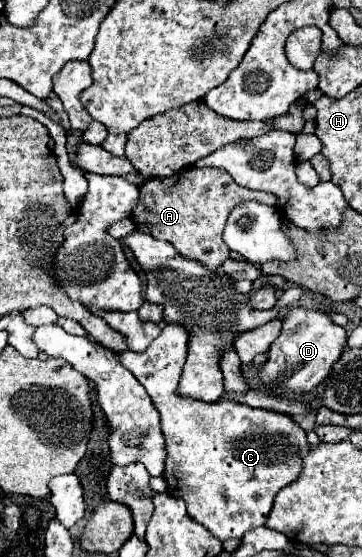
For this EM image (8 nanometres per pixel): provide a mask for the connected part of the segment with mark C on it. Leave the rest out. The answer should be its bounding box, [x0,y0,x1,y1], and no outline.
[119,324,311,540]

